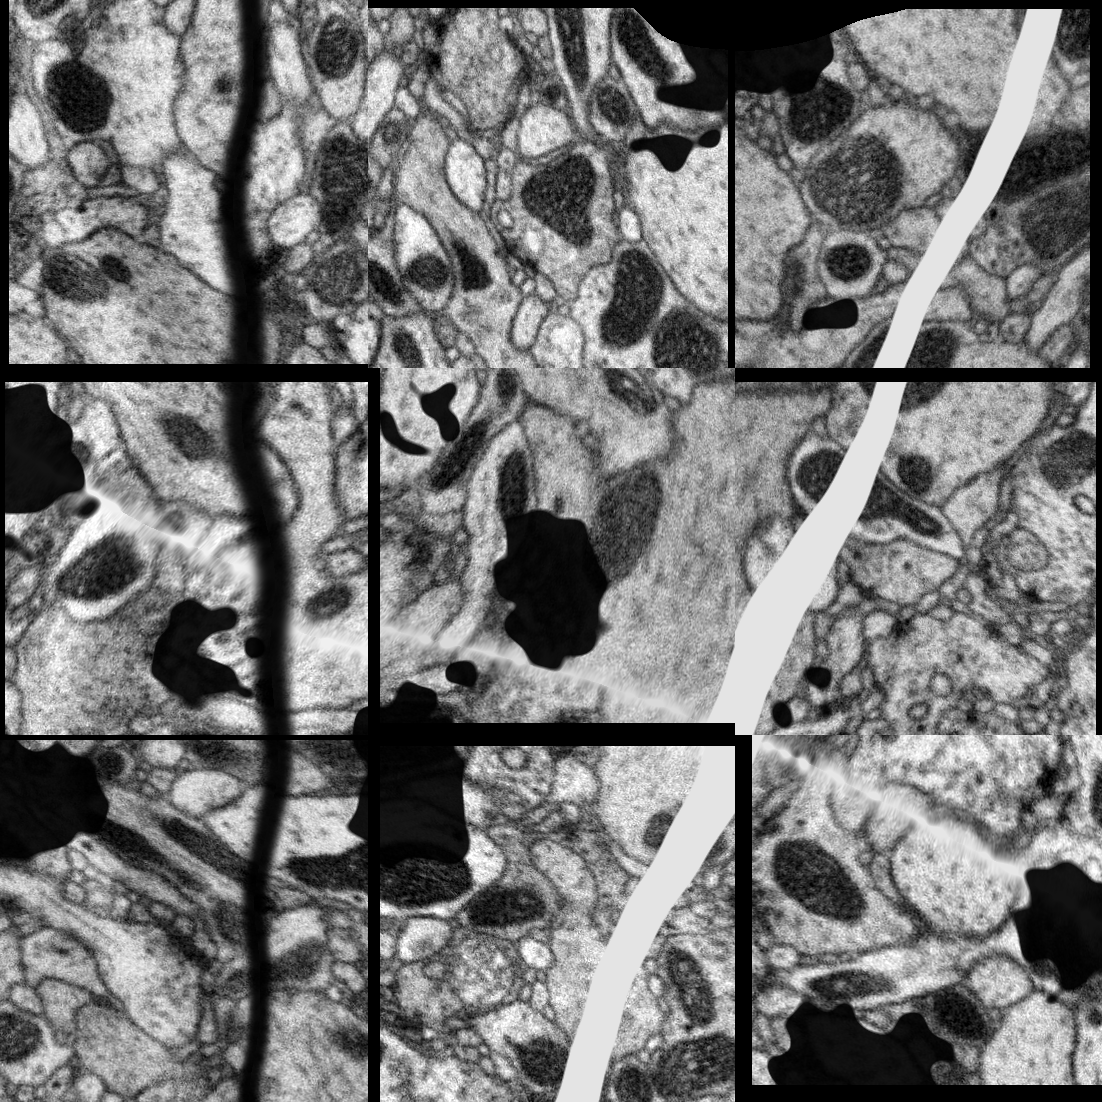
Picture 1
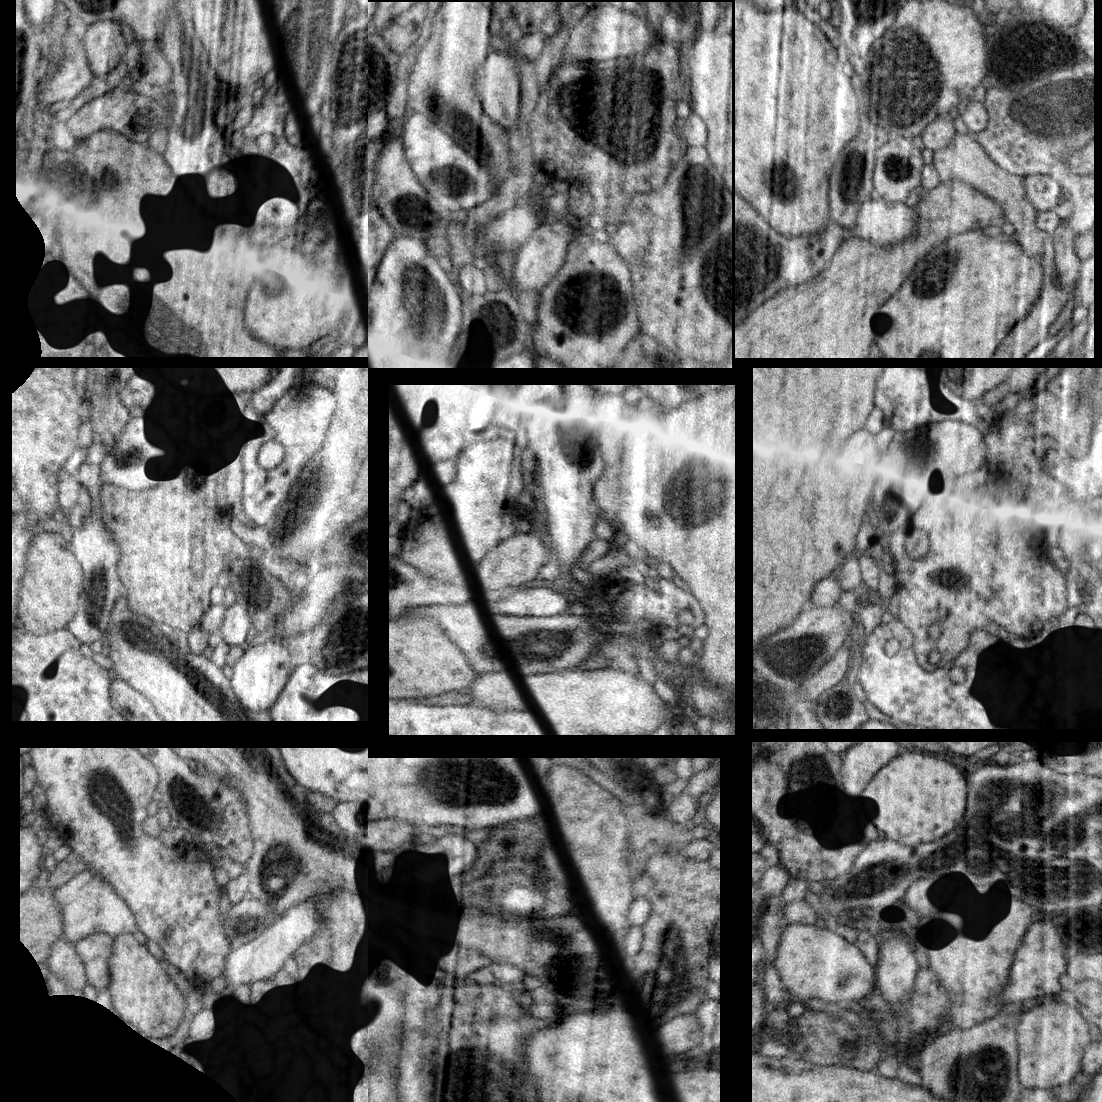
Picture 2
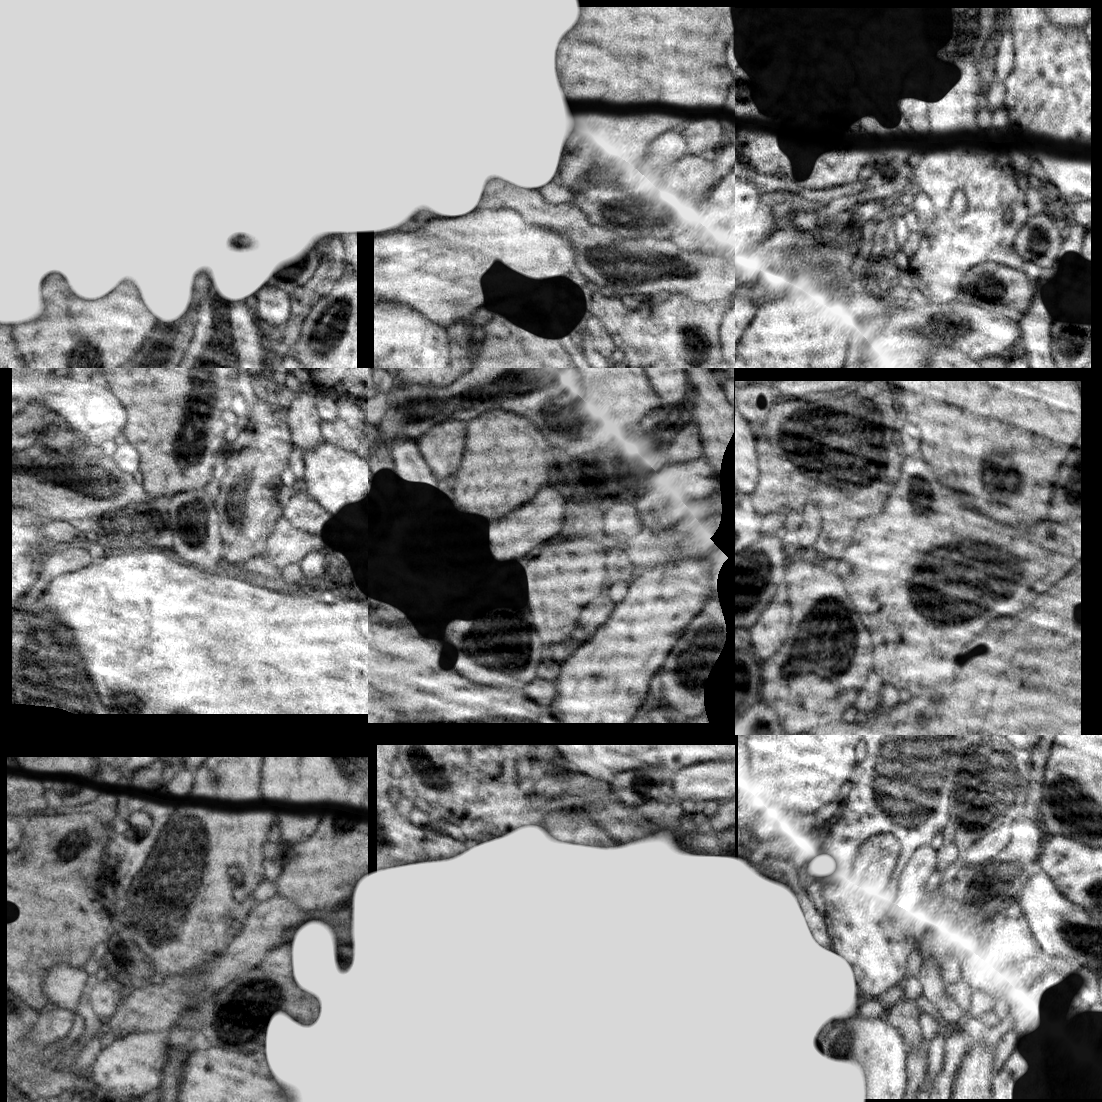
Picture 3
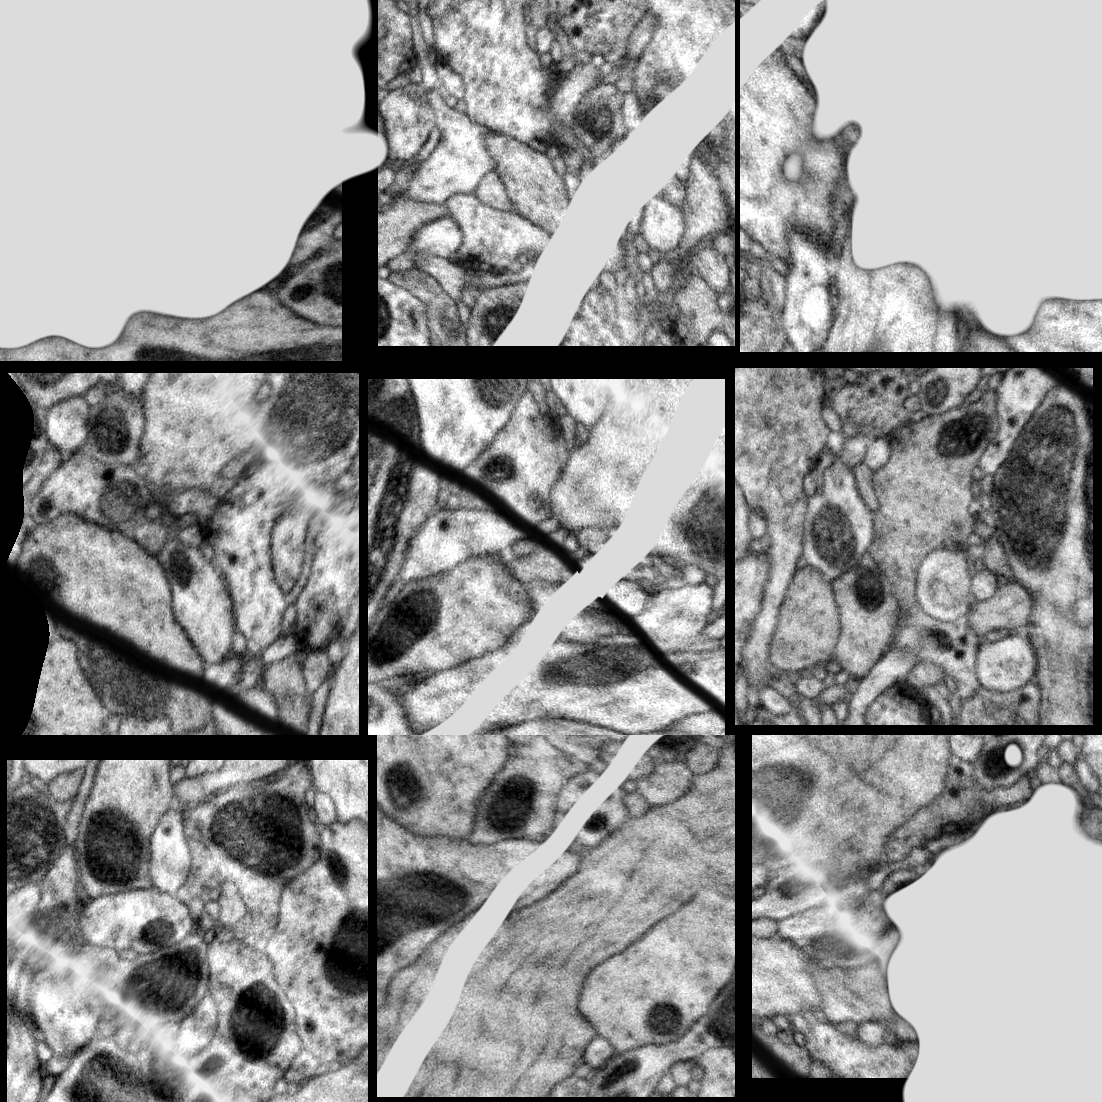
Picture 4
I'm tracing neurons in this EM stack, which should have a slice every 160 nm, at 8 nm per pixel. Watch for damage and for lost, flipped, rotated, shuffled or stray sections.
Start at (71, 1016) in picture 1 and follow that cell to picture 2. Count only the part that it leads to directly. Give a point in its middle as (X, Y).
(96, 950)

